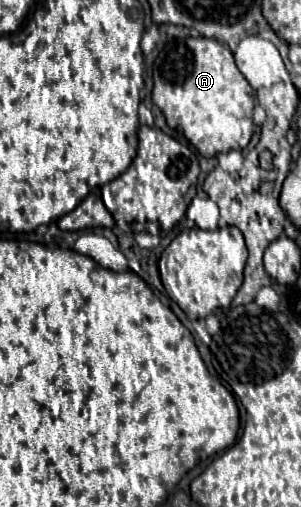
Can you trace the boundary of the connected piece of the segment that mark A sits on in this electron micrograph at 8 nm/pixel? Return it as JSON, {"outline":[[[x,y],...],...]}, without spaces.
{"outline":[[[210,38],[170,40],[154,62],[152,100],[164,114],[170,128],[180,130],[186,140],[196,146],[202,156],[216,156],[228,150],[242,150],[248,146],[254,132],[254,92],[248,80],[234,64],[228,46]]]}

